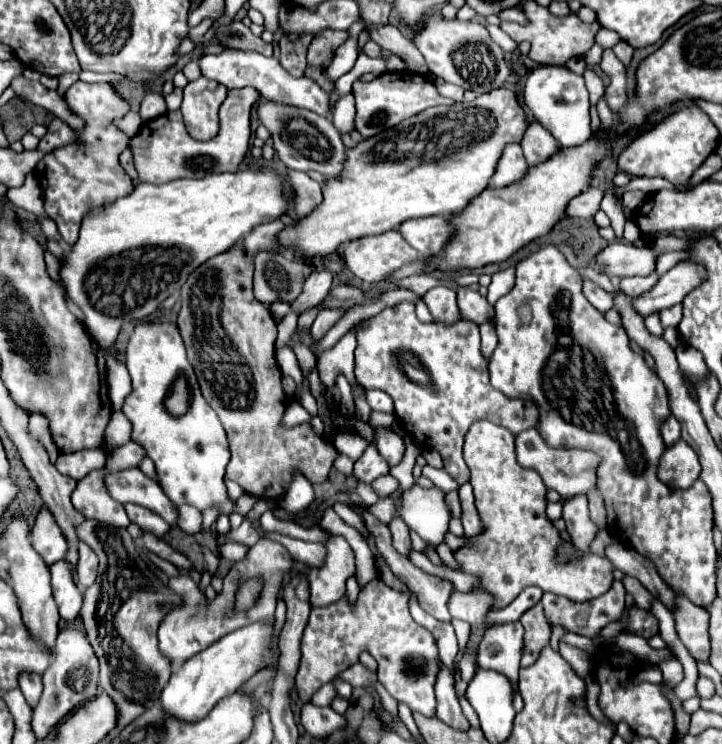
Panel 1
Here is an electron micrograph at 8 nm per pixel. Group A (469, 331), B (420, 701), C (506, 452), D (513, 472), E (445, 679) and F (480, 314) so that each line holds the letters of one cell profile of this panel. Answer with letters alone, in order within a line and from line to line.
A
B
C D
E
F

